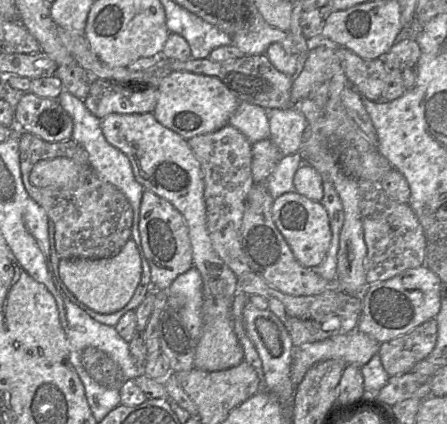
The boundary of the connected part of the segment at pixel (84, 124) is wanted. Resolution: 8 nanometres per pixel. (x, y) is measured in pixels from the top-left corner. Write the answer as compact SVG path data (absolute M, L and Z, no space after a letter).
M63 90L60 93L58 100L62 108L69 114L69 116L73 120L73 132L72 132L71 139L73 139L74 141L76 141L77 143L79 143L85 148L85 150L89 155L89 164L92 167L95 174L102 181L112 184L117 189L119 189L126 196L126 198L128 199L133 209L134 215L133 215L131 238L135 241L139 251L141 266L142 266L142 274L141 274L140 282L132 298L124 308L111 314L97 313L81 302L81 307L83 308L83 311L91 315L93 319L95 318L96 320L100 322L105 322L105 323L118 322L119 319L122 317L123 313L129 310L130 308L134 307L140 297L142 302L146 294L151 289L150 267L145 257L145 254L143 252L140 233L139 233L140 206L141 206L143 191L145 188L135 179L132 166L127 155L125 155L122 151L120 151L119 149L111 145L106 140L101 128L101 119L97 118L87 109L87 107L84 104L84 101L75 97L67 90Z

